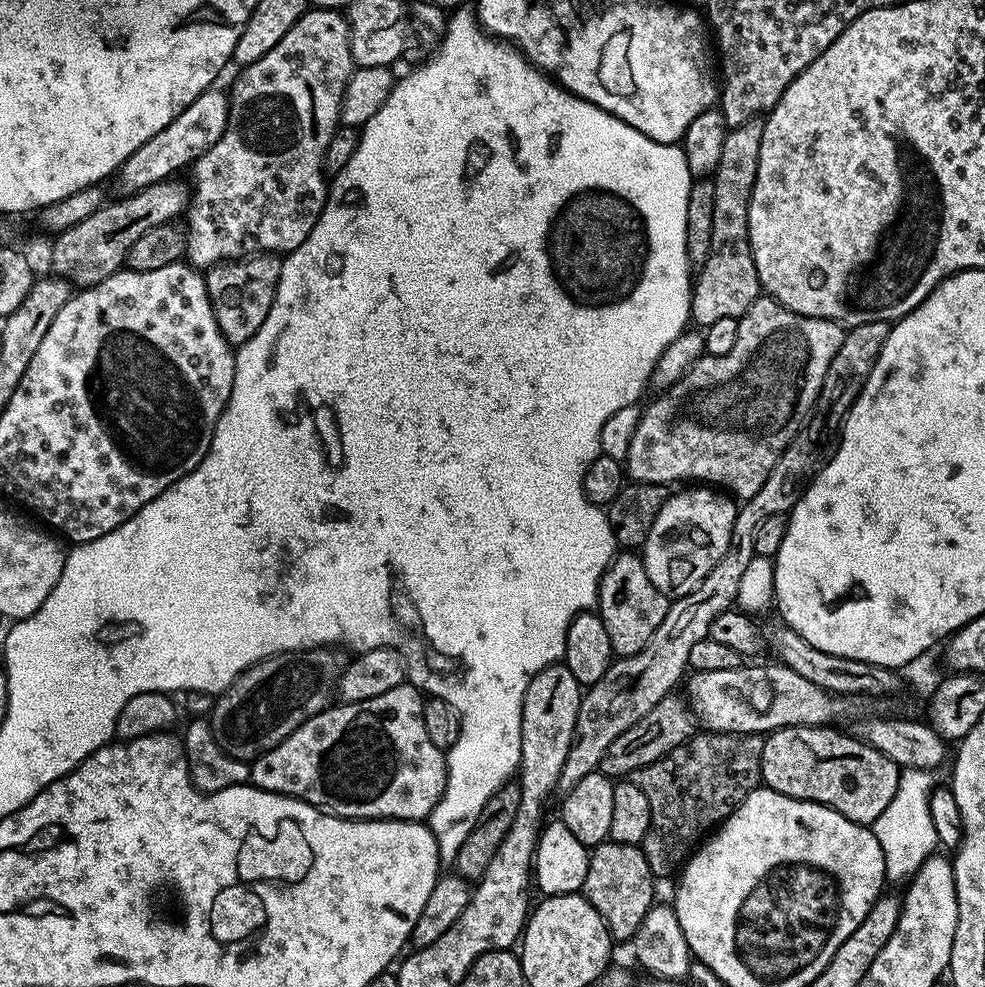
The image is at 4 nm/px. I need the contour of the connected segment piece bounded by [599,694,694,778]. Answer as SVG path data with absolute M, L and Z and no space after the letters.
M673 694L662 698L662 702L658 702L658 706L650 710L650 714L646 714L646 718L638 718L638 722L634 722L634 726L630 726L626 734L618 734L618 738L610 742L610 750L602 754L599 771L609 778L631 777L638 769L658 762L658 758L670 754L670 750L678 745L685 744L694 734L692 724L694 725L692 709L688 707L688 701L683 695Z

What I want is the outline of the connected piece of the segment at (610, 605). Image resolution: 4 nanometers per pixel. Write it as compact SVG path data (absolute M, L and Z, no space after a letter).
M621 551L604 574L598 601L598 615L606 626L606 634L610 634L613 653L617 657L638 654L638 650L650 642L650 634L662 626L662 618L666 618L669 603L669 597L658 590L654 582L650 582L650 574L646 574L643 559L635 551Z

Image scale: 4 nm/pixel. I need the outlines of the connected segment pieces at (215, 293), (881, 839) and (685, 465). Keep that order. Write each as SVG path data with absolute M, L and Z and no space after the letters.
M253 254L239 260L225 260L207 269L204 281L208 287L214 318L218 322L218 330L222 330L229 344L245 344L254 338L258 326L266 322L270 306L274 306L281 263L281 257L276 254Z
M926 768L903 769L898 790L894 790L894 798L890 798L890 806L886 806L886 810L882 810L882 814L878 814L870 826L878 838L878 846L882 846L884 874L889 881L911 880L922 862L926 862L926 858L937 851L934 818L930 818L930 798L934 787L932 776L933 773Z
M767 294L759 296L750 306L750 310L746 310L746 314L740 317L739 322L738 338L727 354L721 356L702 355L684 373L684 376L678 378L668 388L663 389L657 400L650 401L646 406L643 405L640 421L629 440L626 459L626 476L629 481L637 484L667 484L669 486L675 486L679 480L703 482L705 485L727 490L733 497L739 498L741 501L749 500L754 494L758 494L758 490L762 490L762 482L766 482L770 470L774 470L774 462L778 462L778 458L786 450L788 443L804 427L812 407L816 404L818 394L822 390L822 378L826 378L826 370L830 370L830 361L833 360L834 354L838 354L838 346L842 346L845 329L826 318L810 318L802 314L794 314Z

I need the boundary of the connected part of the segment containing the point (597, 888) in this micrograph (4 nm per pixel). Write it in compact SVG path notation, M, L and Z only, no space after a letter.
M609 838L591 849L582 894L600 915L600 921L604 923L613 941L628 942L638 926L642 926L642 918L646 918L653 906L652 883L654 877L646 862L643 847L639 844L623 844Z

